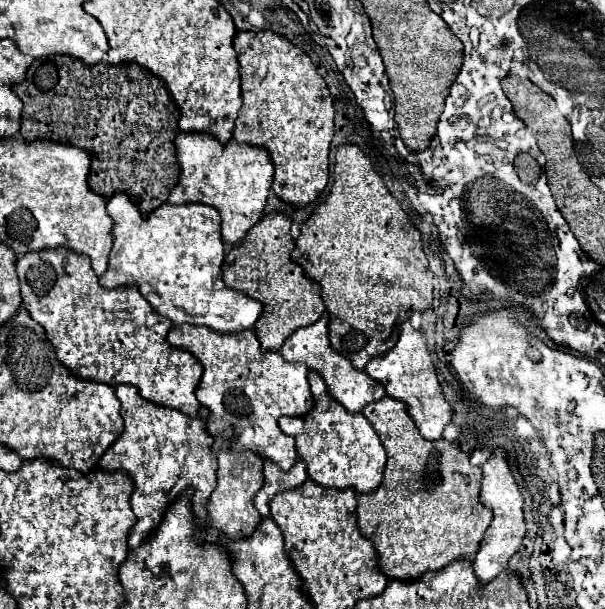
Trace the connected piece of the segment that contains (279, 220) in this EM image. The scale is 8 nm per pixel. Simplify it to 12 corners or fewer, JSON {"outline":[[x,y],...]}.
{"outline":[[264,215],[222,265],[264,305],[256,337],[278,351],[324,313],[290,259],[290,219]]}

